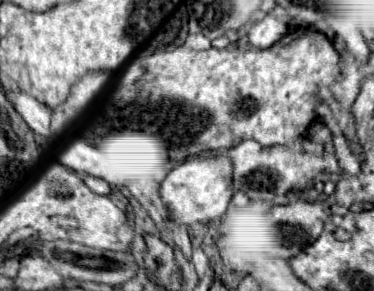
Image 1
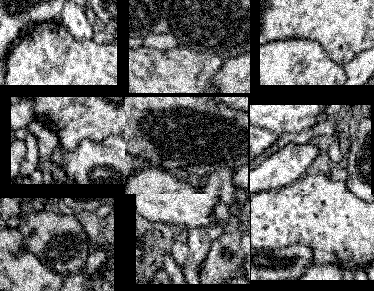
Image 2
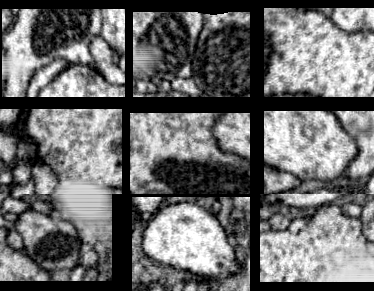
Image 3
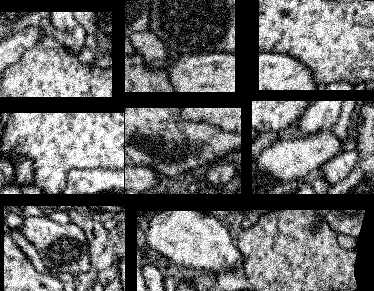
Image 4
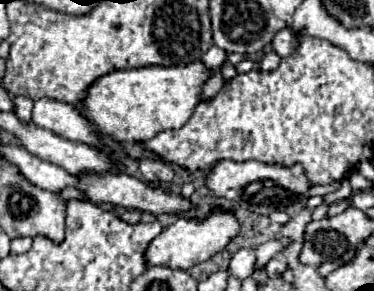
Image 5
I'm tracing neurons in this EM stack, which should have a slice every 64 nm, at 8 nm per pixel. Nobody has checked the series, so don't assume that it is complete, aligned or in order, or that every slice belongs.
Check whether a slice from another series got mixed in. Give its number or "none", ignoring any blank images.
none

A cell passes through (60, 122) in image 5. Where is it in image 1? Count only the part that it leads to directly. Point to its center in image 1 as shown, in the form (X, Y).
(35, 116)

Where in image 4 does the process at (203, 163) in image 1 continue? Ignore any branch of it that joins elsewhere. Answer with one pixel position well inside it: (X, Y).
(184, 233)

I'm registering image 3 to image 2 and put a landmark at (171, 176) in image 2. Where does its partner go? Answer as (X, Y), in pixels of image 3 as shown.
(194, 203)

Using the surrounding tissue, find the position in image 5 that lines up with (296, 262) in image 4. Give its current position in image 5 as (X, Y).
(74, 260)

